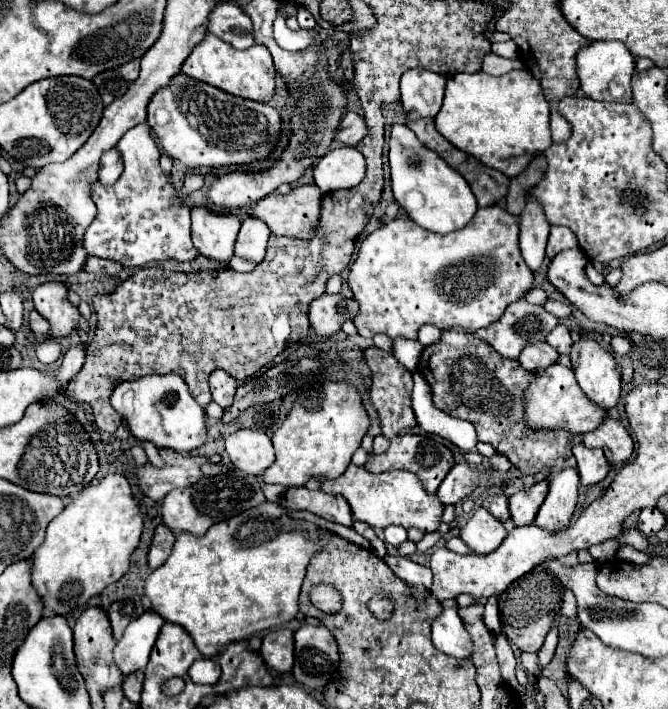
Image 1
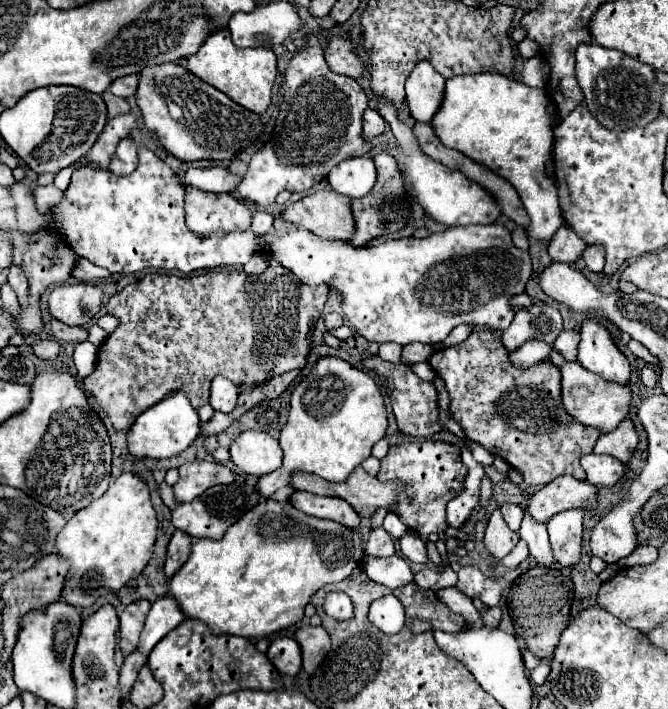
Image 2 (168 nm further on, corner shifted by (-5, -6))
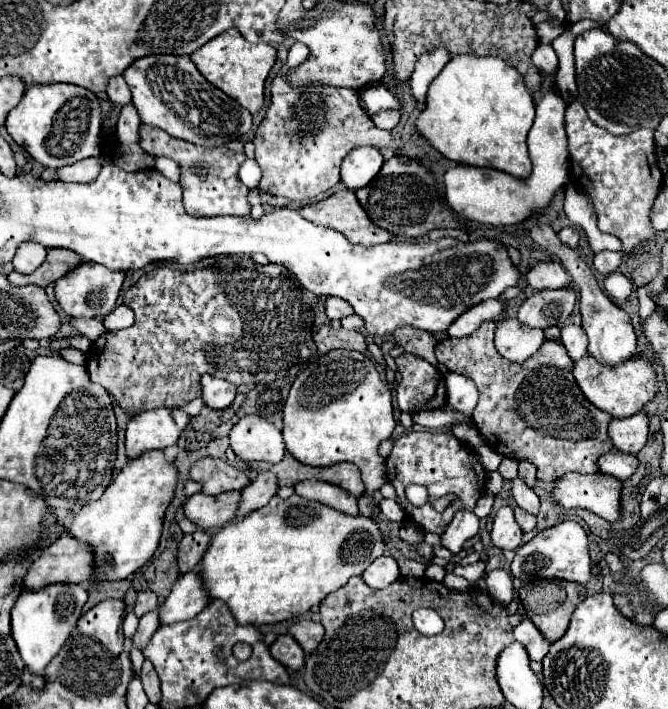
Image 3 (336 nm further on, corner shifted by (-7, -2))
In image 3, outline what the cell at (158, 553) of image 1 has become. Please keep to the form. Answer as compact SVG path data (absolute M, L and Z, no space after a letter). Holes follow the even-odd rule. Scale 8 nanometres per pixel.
M195 530L193 534L185 534L179 542L179 552L177 552L177 564L181 574L191 572L197 568L201 562L207 546L211 542L211 534L203 530Z

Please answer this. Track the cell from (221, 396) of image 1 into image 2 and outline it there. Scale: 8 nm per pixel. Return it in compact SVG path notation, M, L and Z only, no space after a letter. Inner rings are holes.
M217 376L211 382L211 400L209 400L209 404L213 406L213 410L233 412L233 408L237 404L237 396L239 396L239 388L233 382L229 382L227 378Z

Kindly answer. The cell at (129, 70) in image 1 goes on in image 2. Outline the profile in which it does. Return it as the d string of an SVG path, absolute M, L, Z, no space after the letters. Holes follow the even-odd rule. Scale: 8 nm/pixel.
M129 74L129 76L117 78L117 80L109 86L109 90L111 90L115 96L119 96L119 98L129 98L129 96L133 96L133 94L137 92L137 84L139 84L139 76L137 76L137 74Z

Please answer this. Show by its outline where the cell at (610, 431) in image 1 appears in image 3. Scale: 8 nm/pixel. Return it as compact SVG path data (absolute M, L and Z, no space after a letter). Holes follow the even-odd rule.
M643 412L629 418L615 418L609 424L609 436L613 446L623 454L637 454L649 436L647 416Z

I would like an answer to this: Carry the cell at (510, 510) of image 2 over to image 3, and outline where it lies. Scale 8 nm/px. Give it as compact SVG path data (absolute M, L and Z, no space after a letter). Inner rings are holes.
M515 508L515 520L517 520L517 524L519 524L519 528L521 528L523 532L531 532L531 530L535 530L537 518L535 518L533 514L527 514L525 510Z

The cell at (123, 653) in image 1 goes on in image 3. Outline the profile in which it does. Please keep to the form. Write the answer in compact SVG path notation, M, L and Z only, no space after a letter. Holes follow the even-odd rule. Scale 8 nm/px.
M187 572L179 576L179 580L173 584L171 594L159 604L159 622L179 622L179 620L191 620L195 618L205 606L209 598L205 596L201 588L201 580L195 572Z

